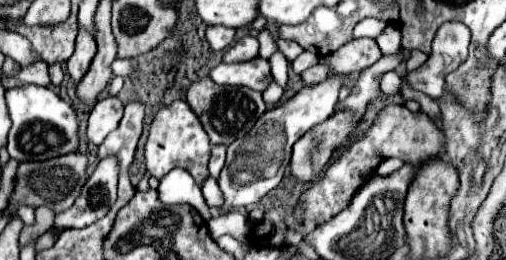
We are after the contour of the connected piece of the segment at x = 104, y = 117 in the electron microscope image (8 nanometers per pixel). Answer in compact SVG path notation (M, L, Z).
M116 96L100 100L92 108L90 118L88 118L88 140L92 144L100 146L104 142L104 138L120 124L122 110L124 110L124 104Z

